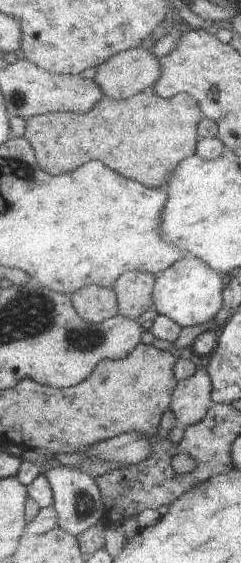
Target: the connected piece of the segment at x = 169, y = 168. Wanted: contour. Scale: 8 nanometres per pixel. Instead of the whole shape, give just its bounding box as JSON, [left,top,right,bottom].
[24,92,204,188]

